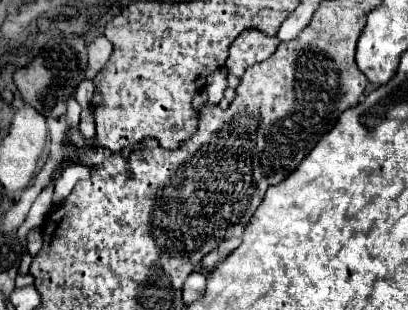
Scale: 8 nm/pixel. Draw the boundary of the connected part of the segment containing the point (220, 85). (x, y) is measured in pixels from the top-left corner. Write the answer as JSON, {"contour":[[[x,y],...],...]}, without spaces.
{"contour":[[[221,66],[221,68],[215,70],[213,74],[209,74],[209,78],[207,78],[207,94],[209,94],[209,102],[203,104],[201,110],[219,104],[219,100],[223,98],[225,90],[227,90],[227,86],[229,86],[229,84],[227,84],[227,76],[229,76],[227,66]]]}

